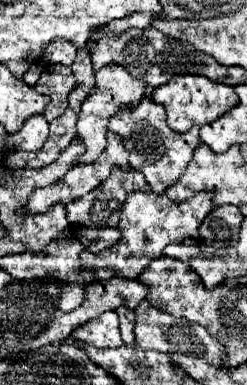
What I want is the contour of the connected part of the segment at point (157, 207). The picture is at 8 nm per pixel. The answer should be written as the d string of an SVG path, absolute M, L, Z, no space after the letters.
M132 192L126 198L126 204L122 208L120 216L121 238L124 237L126 243L120 240L114 244L120 244L120 250L128 252L130 246L130 256L138 258L148 258L148 262L160 257L160 250L166 248L168 244L192 244L198 240L198 228L204 222L204 218L216 208L212 194L210 192L198 192L194 198L184 200L184 202L172 202L166 196L154 196L154 192Z

